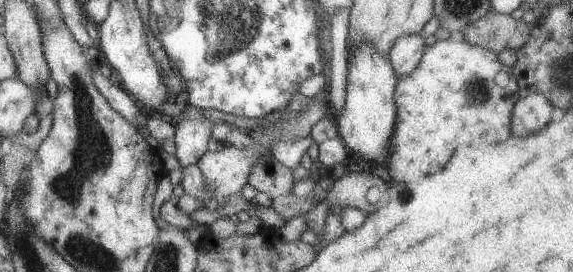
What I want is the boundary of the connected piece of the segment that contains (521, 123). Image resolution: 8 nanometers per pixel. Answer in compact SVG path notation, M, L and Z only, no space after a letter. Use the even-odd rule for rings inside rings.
M534 93L520 98L514 107L512 119L512 135L528 135L532 129L544 127L552 119L552 105L541 93Z

